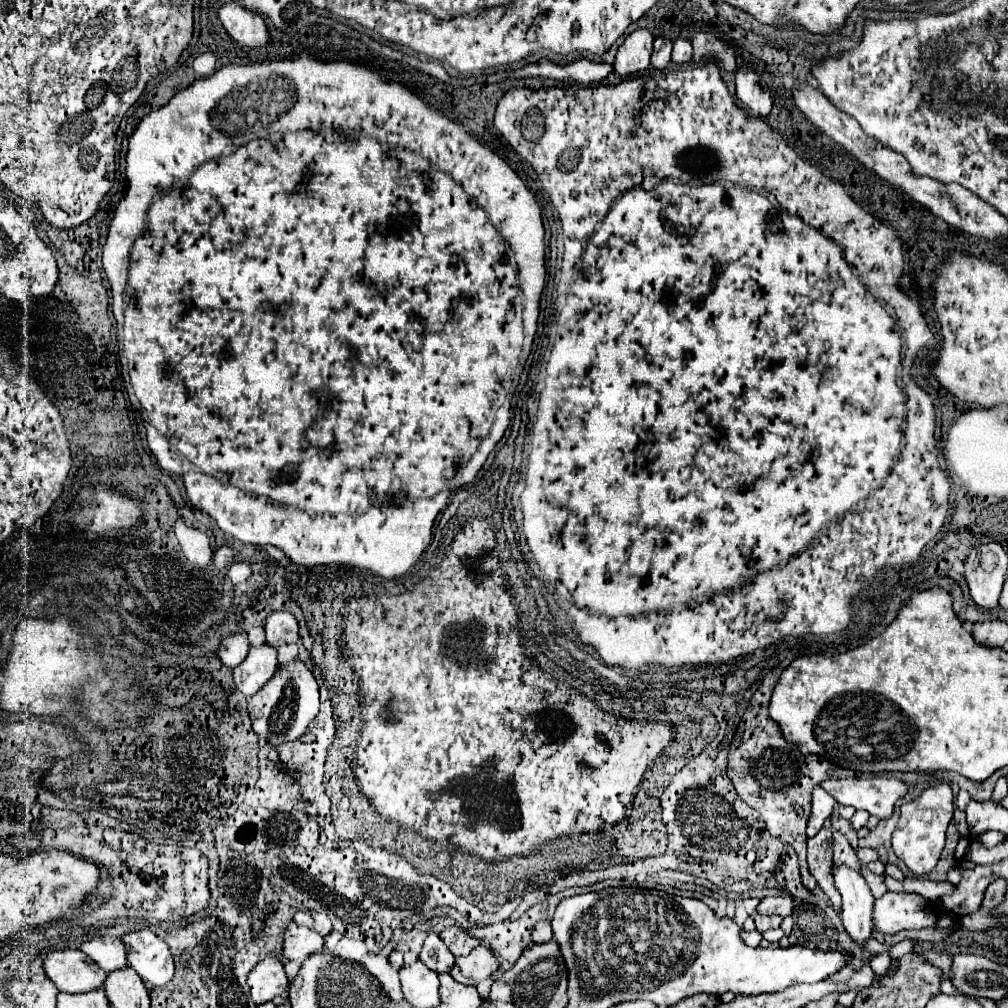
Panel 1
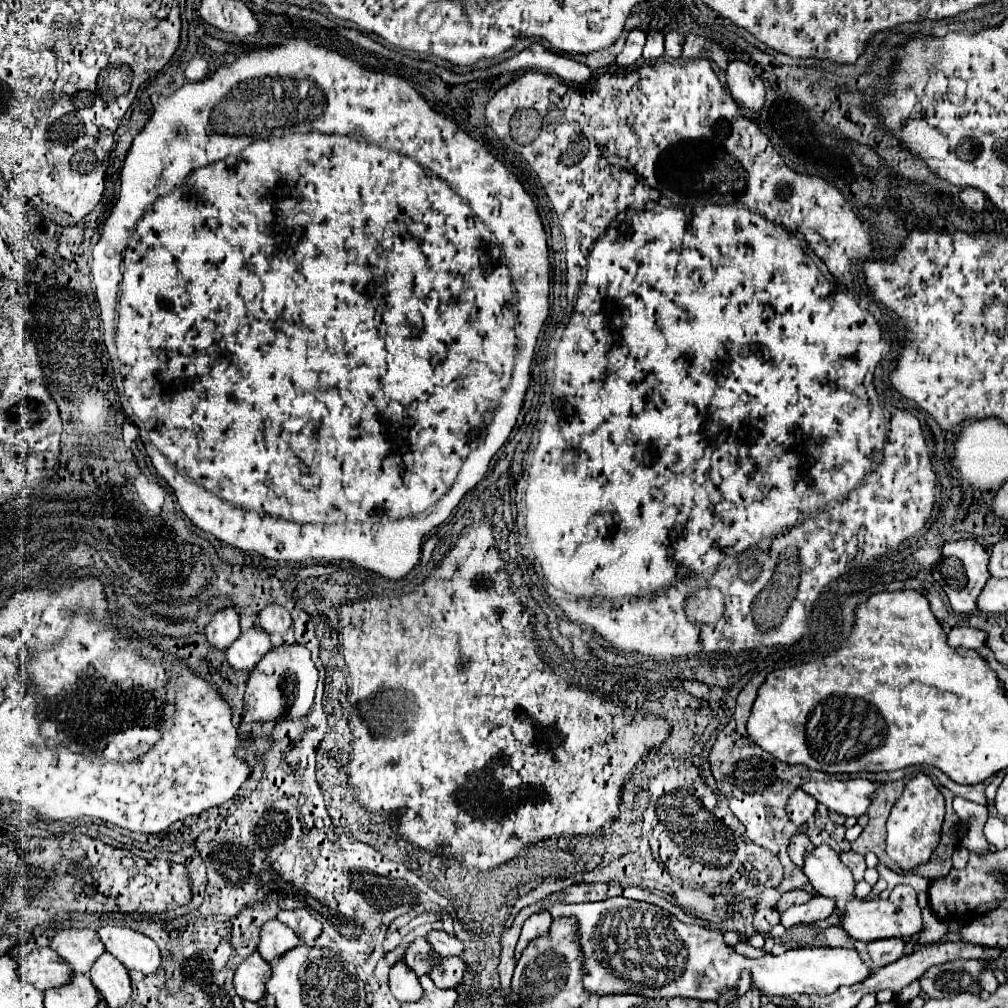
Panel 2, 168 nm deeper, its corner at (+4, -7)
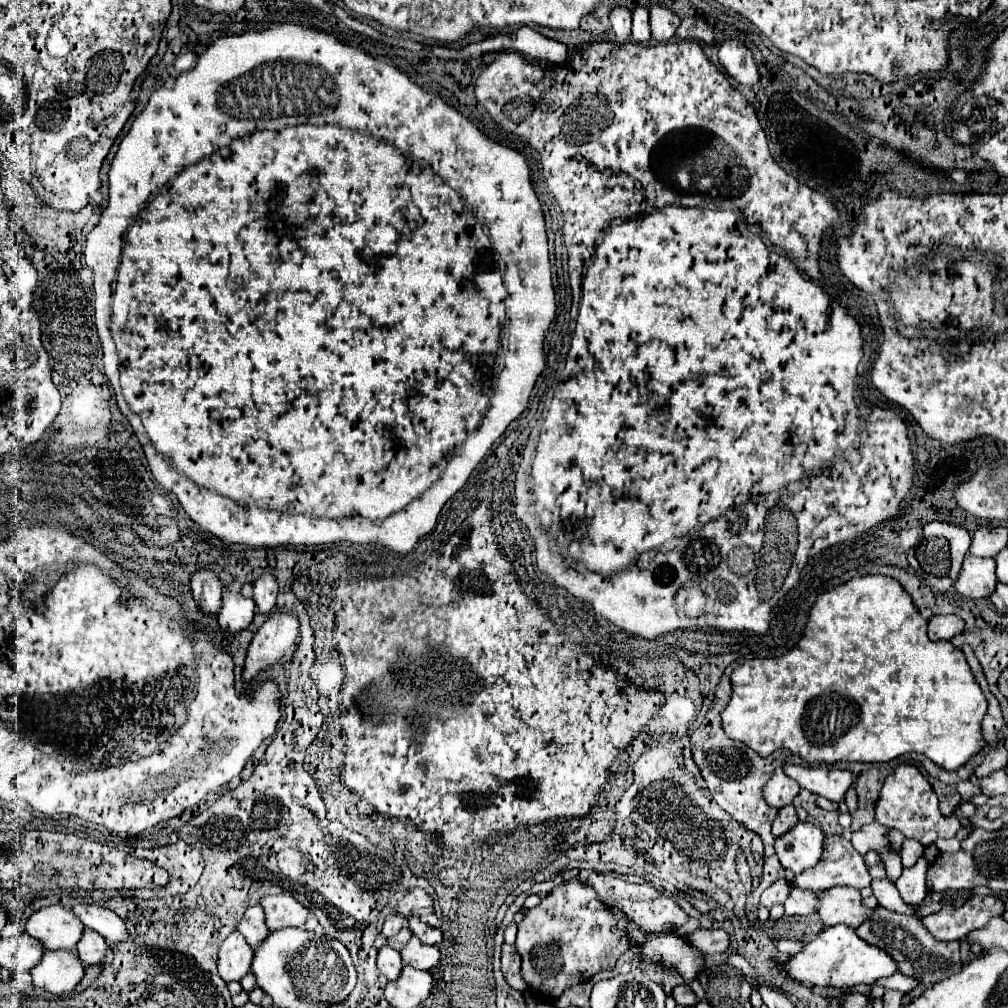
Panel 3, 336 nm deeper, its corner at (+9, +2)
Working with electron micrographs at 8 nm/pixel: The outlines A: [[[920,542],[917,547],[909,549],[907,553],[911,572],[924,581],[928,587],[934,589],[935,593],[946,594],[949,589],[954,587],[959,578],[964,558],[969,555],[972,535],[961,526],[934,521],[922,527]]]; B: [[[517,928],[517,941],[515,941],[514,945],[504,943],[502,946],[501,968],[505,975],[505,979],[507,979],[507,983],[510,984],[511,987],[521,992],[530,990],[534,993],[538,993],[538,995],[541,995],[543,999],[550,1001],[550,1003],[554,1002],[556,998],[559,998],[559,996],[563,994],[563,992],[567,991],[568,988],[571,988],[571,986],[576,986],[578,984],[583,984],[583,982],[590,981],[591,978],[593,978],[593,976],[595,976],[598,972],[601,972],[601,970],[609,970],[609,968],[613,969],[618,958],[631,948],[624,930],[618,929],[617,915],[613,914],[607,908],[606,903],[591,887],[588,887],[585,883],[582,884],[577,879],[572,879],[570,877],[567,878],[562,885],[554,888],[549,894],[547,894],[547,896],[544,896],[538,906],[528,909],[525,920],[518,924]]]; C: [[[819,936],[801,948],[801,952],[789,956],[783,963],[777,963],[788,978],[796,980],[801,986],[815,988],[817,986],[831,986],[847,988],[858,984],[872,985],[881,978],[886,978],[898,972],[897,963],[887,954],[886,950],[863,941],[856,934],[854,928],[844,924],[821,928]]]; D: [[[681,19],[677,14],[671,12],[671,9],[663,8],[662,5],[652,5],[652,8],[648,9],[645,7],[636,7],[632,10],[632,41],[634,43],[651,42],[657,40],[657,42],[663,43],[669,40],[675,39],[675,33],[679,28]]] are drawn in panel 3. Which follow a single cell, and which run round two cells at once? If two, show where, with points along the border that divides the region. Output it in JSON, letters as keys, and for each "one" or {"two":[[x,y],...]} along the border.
{"A":"one","B":{"two":[[514,944],[514,948],[521,960],[519,972],[529,989]]},"C":"one","D":{"two":[[650,9],[649,25],[652,36]]}}

